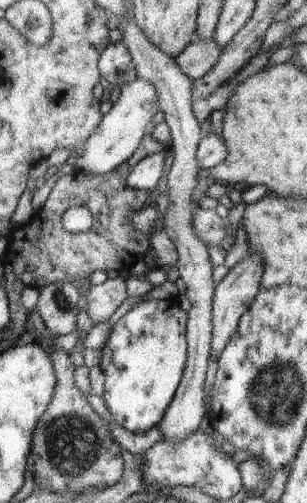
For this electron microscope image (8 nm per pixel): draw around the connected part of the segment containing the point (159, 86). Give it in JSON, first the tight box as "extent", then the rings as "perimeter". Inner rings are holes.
{"extent":[118,21,215,441],"perimeter":[[[132,21],[123,23],[118,22],[121,30],[122,42],[126,45],[132,57],[137,76],[142,80],[148,80],[154,85],[154,90],[158,94],[158,108],[164,113],[164,122],[170,128],[171,138],[168,143],[169,150],[174,151],[174,164],[168,172],[167,198],[169,205],[164,216],[164,225],[159,228],[166,232],[170,237],[174,248],[178,253],[177,267],[179,277],[186,284],[185,295],[190,299],[191,307],[188,313],[186,325],[187,338],[187,360],[180,384],[164,411],[164,416],[158,426],[162,431],[163,438],[169,441],[183,441],[189,434],[201,428],[200,421],[207,416],[205,402],[203,398],[204,380],[208,370],[208,357],[211,352],[211,334],[213,329],[212,322],[212,301],[215,291],[215,284],[212,280],[213,264],[210,260],[208,247],[200,240],[192,228],[192,214],[194,209],[190,204],[194,188],[198,182],[199,168],[196,160],[196,152],[203,138],[200,124],[196,121],[193,114],[192,99],[192,80],[182,72],[180,65],[174,57],[164,54],[157,46],[154,46],[146,35]]]}

